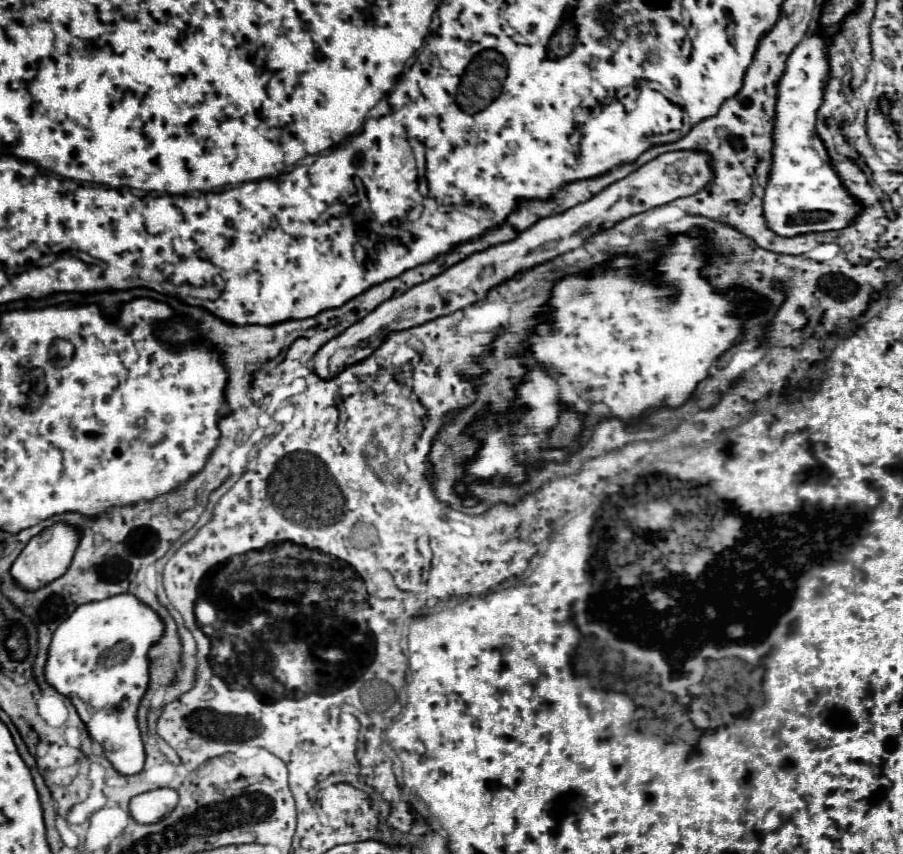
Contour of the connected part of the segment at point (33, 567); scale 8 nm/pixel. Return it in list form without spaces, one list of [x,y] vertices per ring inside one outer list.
[[[55,523],[47,529],[43,529],[39,535],[31,537],[31,541],[19,553],[19,557],[15,559],[15,563],[11,567],[11,575],[23,589],[39,589],[39,587],[51,583],[53,579],[61,577],[67,571],[67,567],[73,559],[73,553],[79,545],[79,539],[81,539],[81,531],[77,527],[73,527],[71,523]]]

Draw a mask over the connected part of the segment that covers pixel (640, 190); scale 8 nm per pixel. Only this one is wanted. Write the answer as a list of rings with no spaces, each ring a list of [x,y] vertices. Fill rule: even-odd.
[[[691,149],[691,151],[669,151],[663,153],[649,163],[641,165],[637,171],[629,173],[625,179],[609,185],[599,193],[599,197],[593,197],[591,201],[585,201],[565,213],[551,215],[539,219],[531,229],[523,231],[517,239],[489,247],[481,253],[469,255],[465,261],[459,261],[457,265],[445,269],[443,273],[435,275],[431,281],[419,283],[411,287],[407,293],[401,293],[397,297],[391,297],[391,301],[385,301],[375,309],[375,313],[369,313],[365,319],[357,321],[349,329],[345,329],[339,337],[331,339],[327,345],[319,349],[315,355],[315,373],[319,377],[335,377],[335,373],[343,371],[343,367],[353,365],[355,361],[361,361],[363,357],[369,357],[383,337],[389,331],[395,329],[409,329],[427,321],[433,321],[443,315],[451,315],[453,311],[471,307],[473,303],[485,299],[487,291],[501,281],[513,277],[517,271],[529,269],[537,263],[543,263],[547,259],[553,259],[561,253],[573,251],[583,245],[583,241],[593,235],[599,227],[611,227],[617,221],[637,215],[641,211],[671,203],[679,197],[691,197],[699,191],[703,191],[711,181],[715,179],[715,169],[711,163],[711,155],[707,151]]]

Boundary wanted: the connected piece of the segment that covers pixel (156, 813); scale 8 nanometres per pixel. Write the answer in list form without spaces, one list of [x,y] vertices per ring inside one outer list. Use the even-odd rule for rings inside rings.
[[[153,789],[153,791],[133,797],[129,803],[129,811],[137,823],[151,825],[151,823],[157,823],[163,817],[167,817],[167,813],[171,813],[171,809],[175,809],[177,801],[179,801],[177,791]]]

